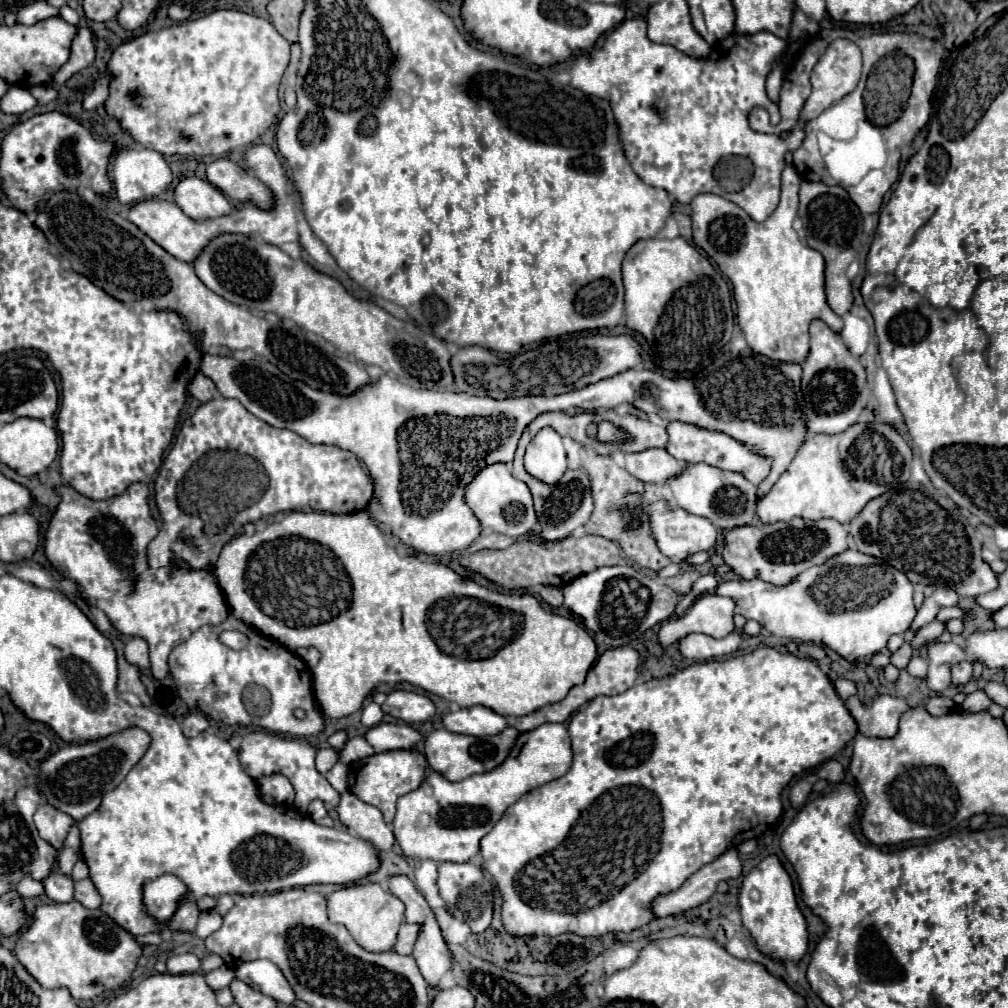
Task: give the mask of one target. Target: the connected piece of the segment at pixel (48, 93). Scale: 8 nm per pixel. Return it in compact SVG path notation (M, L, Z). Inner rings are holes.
M33 86L28 91L34 96L39 105L47 104L57 97L57 90L53 87Z

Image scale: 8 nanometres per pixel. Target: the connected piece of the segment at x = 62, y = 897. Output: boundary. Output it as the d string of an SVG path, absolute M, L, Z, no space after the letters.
M50 872L44 878L44 890L54 902L70 902L74 896L74 880L62 872Z

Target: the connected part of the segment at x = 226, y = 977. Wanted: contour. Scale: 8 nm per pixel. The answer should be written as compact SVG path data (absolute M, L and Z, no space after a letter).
M220 966L220 968L212 970L212 972L206 972L204 978L206 978L206 982L208 982L208 986L212 990L220 990L220 988L228 986L234 980L234 970L228 968L228 966Z

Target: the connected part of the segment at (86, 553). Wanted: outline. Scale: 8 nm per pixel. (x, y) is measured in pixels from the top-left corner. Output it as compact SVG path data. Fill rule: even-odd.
M144 482L132 484L124 494L114 496L110 500L90 500L78 494L70 486L60 488L62 502L54 512L44 540L44 554L50 564L66 578L78 584L78 592L92 604L98 604L100 610L110 618L110 622L120 630L124 636L140 636L150 644L150 662L152 662L152 676L156 680L164 680L170 676L168 672L168 652L180 640L192 636L194 630L202 626L218 626L228 618L226 600L214 580L212 574L196 574L196 572L178 572L172 574L170 568L164 570L150 570L146 546L158 534L158 522L152 518L148 506L148 486Z

